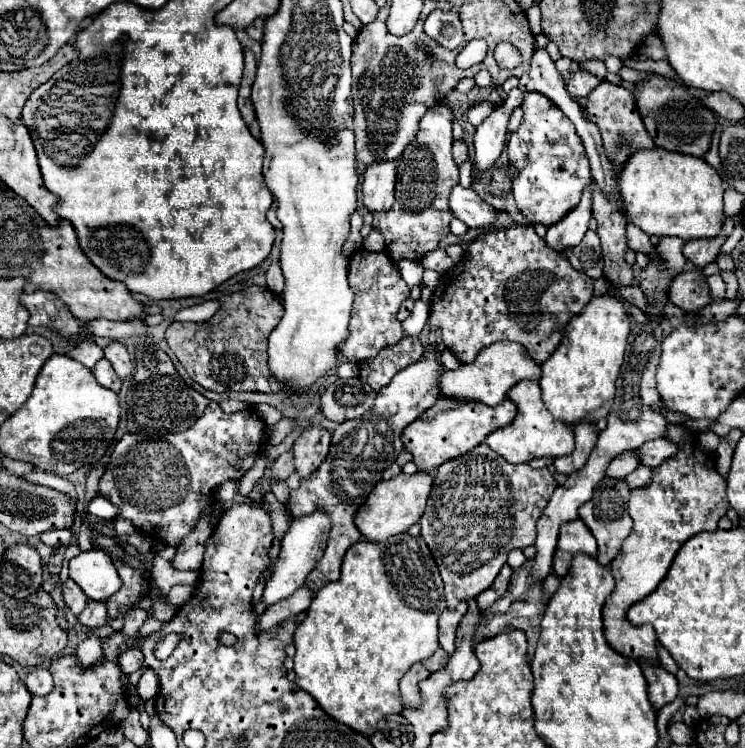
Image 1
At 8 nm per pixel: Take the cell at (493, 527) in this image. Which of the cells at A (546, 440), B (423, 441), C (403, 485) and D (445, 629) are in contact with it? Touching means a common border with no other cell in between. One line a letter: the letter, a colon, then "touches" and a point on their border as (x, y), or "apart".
A: touches (502, 456)
B: touches (459, 456)
C: touches (428, 497)
D: touches (457, 605)

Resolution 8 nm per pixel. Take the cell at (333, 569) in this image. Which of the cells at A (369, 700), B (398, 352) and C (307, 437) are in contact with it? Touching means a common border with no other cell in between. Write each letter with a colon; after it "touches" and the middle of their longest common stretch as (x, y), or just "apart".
A: touches (340, 566)
B: touches (402, 369)
C: touches (323, 461)

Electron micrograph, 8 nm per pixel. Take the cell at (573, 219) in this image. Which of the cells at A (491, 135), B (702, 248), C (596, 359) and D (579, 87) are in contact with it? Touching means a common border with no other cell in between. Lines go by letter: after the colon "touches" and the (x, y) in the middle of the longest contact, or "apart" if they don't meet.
A: apart
B: apart
C: apart
D: apart

